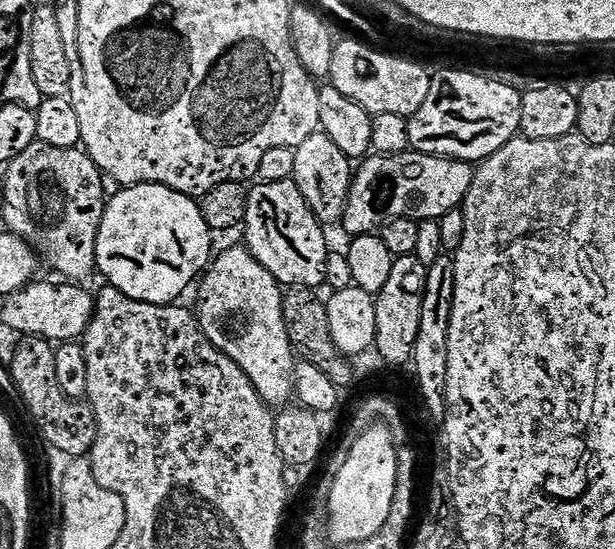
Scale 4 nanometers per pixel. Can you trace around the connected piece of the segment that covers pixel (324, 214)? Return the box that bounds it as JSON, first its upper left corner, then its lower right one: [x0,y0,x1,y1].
[292,135,353,256]

